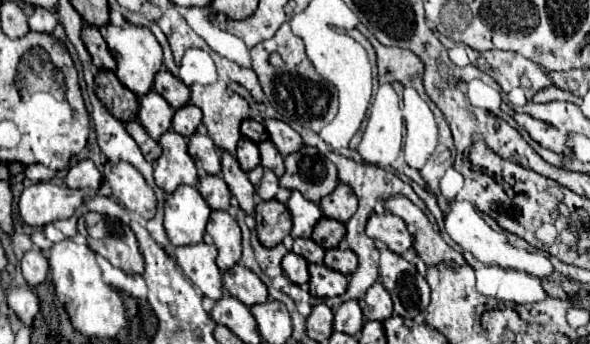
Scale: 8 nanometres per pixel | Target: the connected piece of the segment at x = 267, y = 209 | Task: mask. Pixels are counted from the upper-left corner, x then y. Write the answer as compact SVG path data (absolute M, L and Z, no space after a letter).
M268 200L260 202L256 206L256 230L258 230L258 240L266 248L278 246L292 228L292 218L288 208L278 202L278 200Z

